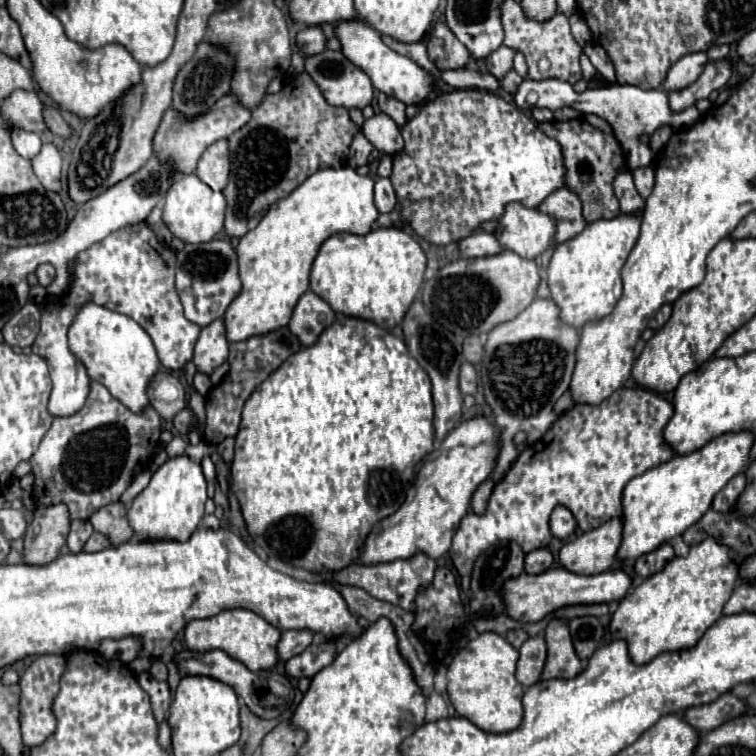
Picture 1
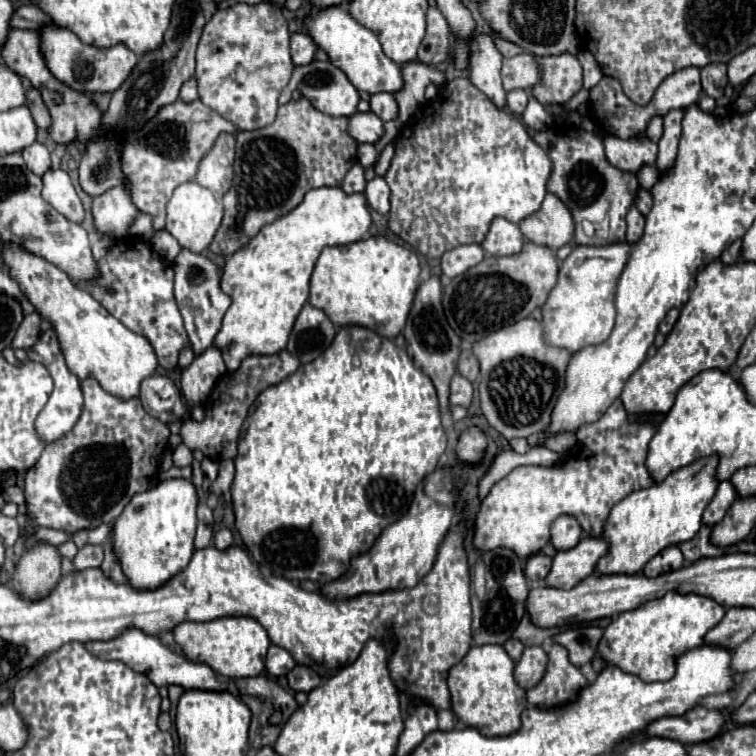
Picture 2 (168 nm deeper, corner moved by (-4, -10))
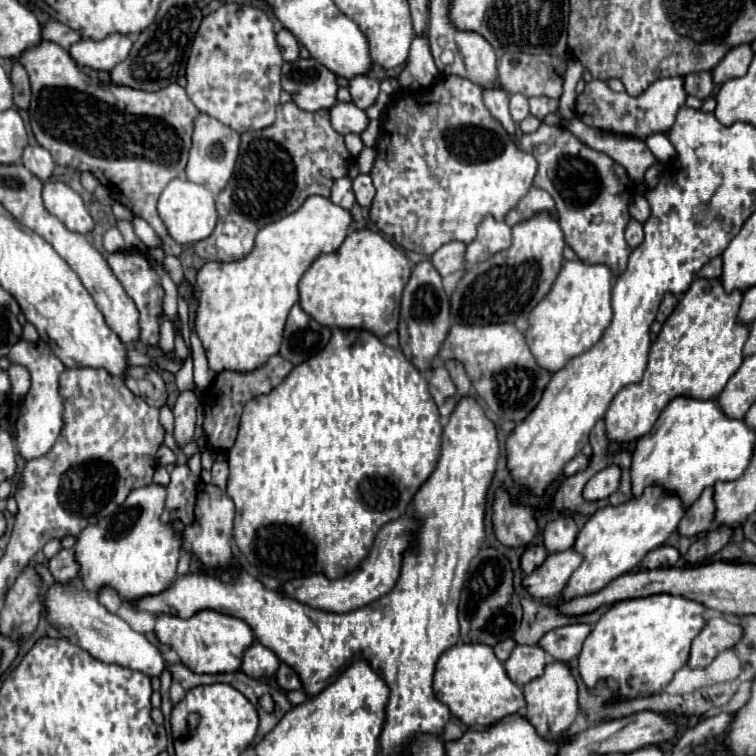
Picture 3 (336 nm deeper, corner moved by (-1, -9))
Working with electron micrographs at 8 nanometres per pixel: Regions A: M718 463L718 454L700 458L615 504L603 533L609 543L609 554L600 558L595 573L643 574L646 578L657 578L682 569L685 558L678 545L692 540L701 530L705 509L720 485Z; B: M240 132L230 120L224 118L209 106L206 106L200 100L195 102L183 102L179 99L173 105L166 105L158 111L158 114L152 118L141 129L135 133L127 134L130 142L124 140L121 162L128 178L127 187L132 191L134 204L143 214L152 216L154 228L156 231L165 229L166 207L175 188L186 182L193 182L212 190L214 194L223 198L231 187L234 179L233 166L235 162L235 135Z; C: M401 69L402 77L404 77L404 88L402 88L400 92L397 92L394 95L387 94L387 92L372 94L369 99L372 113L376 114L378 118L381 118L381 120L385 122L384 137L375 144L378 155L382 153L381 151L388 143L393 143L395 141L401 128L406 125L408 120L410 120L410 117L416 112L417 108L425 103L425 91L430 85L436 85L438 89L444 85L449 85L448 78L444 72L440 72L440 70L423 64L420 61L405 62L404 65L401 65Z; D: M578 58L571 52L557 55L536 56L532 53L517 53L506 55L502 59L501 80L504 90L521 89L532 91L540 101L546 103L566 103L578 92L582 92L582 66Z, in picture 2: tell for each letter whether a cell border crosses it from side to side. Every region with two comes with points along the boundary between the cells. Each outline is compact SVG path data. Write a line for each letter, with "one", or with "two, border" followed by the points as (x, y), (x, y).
A: two, border (677, 545), (670, 545), (656, 553), (643, 566), (642, 573)
B: two, border (234, 135), (223, 133), (213, 143), (212, 148), (201, 159), (195, 180)
C: two, border (394, 95), (393, 97), (398, 107), (397, 116), (385, 123)
D: two, border (534, 55), (539, 80), (531, 90)

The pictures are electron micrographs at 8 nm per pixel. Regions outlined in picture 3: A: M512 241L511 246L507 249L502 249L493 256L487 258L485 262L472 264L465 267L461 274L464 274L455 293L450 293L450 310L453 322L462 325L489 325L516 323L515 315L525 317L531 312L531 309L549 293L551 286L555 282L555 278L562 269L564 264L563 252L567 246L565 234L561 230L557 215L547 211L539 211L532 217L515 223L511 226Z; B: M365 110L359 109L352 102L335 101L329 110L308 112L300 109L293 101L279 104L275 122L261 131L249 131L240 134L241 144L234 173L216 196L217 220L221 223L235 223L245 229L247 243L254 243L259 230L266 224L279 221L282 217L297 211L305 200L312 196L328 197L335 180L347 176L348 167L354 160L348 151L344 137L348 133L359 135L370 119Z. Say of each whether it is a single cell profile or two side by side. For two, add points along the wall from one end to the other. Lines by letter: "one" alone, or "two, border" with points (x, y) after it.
A: one
B: two, border (328, 110), (331, 126), (343, 135)

